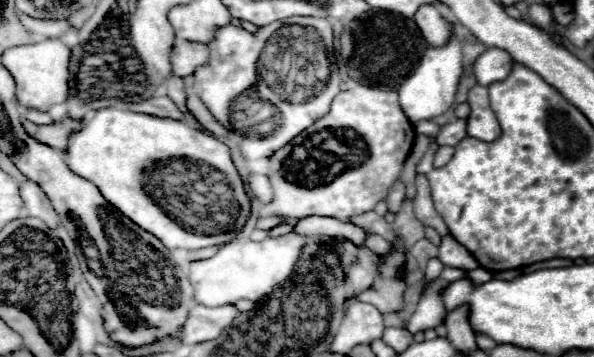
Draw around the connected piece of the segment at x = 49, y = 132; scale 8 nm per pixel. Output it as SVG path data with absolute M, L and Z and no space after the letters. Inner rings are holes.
M66 118L60 124L52 124L52 126L36 126L32 122L28 122L28 136L32 136L34 140L40 140L40 144L48 144L56 150L66 150L68 148L68 136L72 132L78 132L82 128L82 122Z

